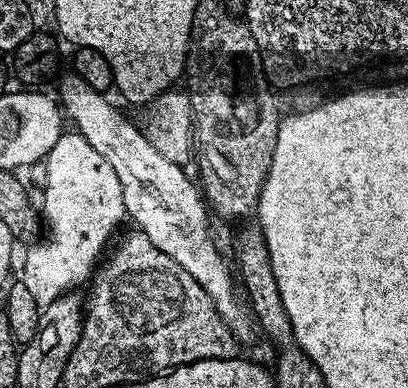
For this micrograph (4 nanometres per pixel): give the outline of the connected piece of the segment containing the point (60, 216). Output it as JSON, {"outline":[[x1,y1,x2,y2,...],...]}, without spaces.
{"outline":[[76,130,67,131,52,146,47,154,48,180,44,191,41,193,40,212,44,217,44,224,50,227,50,237,43,244,34,242,29,245,26,252,26,261,22,264,20,283,28,286,32,298,36,298,39,306,56,302,67,292,77,289,82,279,89,277,95,266,99,263,98,255,106,246,110,235,118,228,121,220,127,219,124,206,124,194,120,194,120,178,116,178,116,170,108,166,108,161,101,154,96,154,92,146]]}

